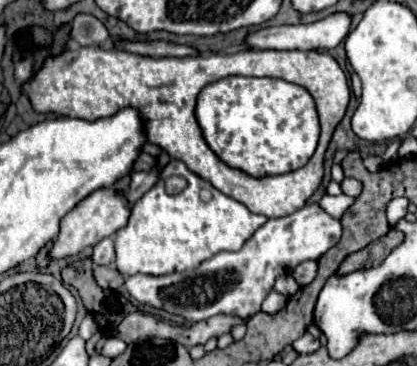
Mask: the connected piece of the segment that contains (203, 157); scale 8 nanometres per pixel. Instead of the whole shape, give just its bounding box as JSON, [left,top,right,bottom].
[22,47,350,219]

